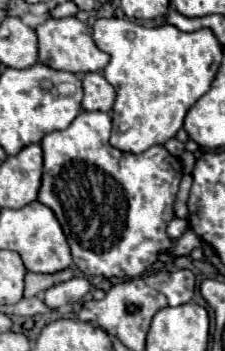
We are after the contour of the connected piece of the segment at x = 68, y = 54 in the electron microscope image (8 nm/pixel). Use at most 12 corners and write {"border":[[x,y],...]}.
{"border":[[49,17],[35,31],[38,60],[71,73],[103,71],[77,17]]}

